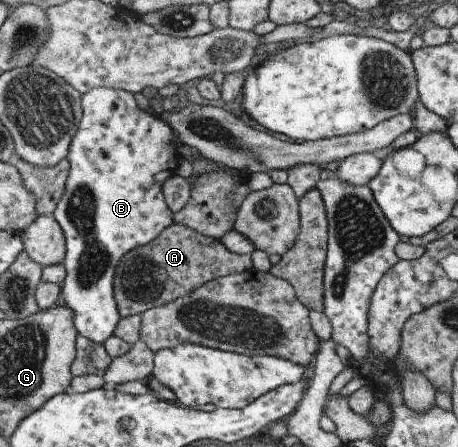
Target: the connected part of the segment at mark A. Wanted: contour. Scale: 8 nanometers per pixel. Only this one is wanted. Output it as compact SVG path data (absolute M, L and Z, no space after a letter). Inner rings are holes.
M172 223L165 227L151 242L142 247L135 247L134 250L130 250L119 259L113 273L113 298L121 318L140 315L148 308L161 306L180 296L188 295L193 289L200 287L207 281L220 276L237 274L250 268L250 254L238 255L229 252L219 239L203 236L193 229Z

